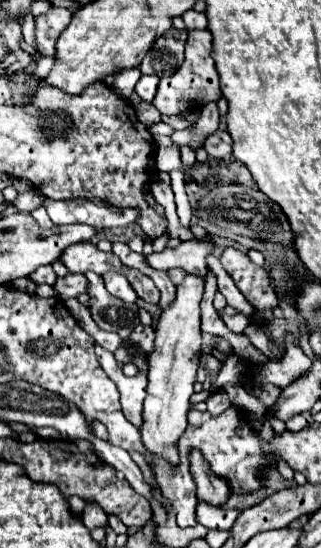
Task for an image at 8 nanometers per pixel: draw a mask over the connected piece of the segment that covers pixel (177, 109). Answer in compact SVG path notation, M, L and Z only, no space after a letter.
M207 29L189 31L183 65L171 77L163 77L159 81L157 95L153 99L153 105L163 115L179 115L179 113L189 111L189 101L191 101L191 109L193 109L193 107L205 105L207 101L219 101L221 99L219 75L217 75L217 69L215 69L215 61L211 59L211 41L213 41L213 37Z

